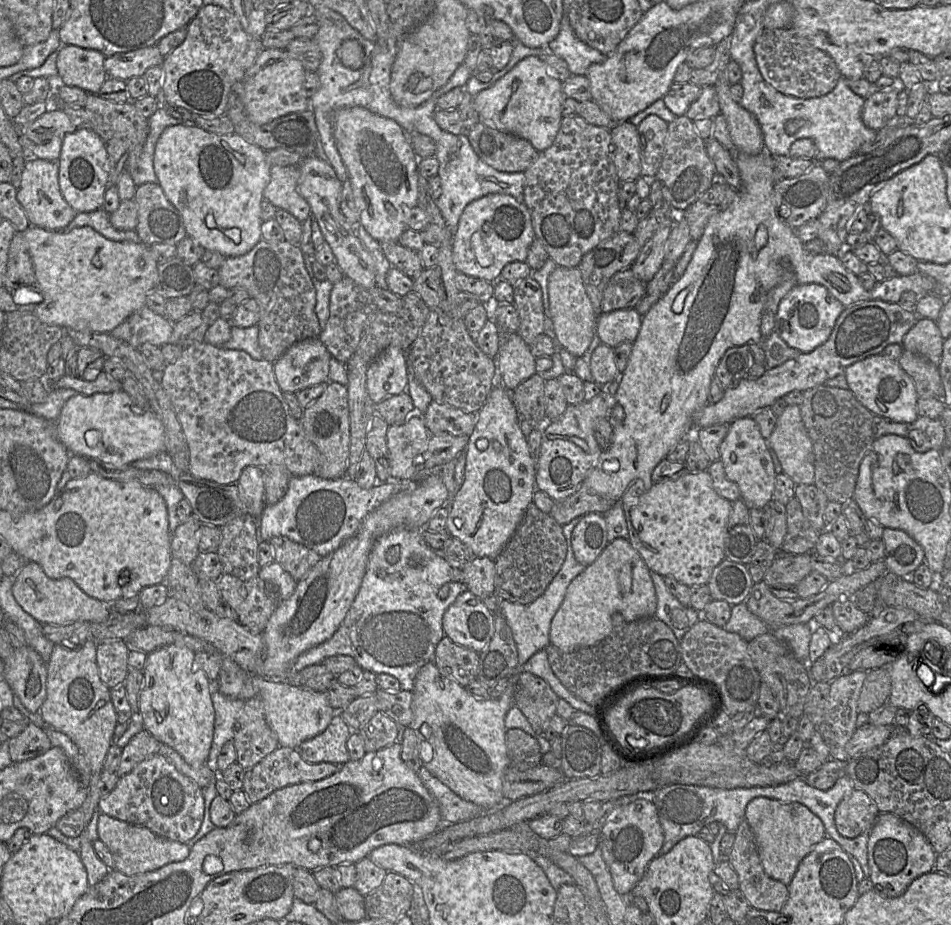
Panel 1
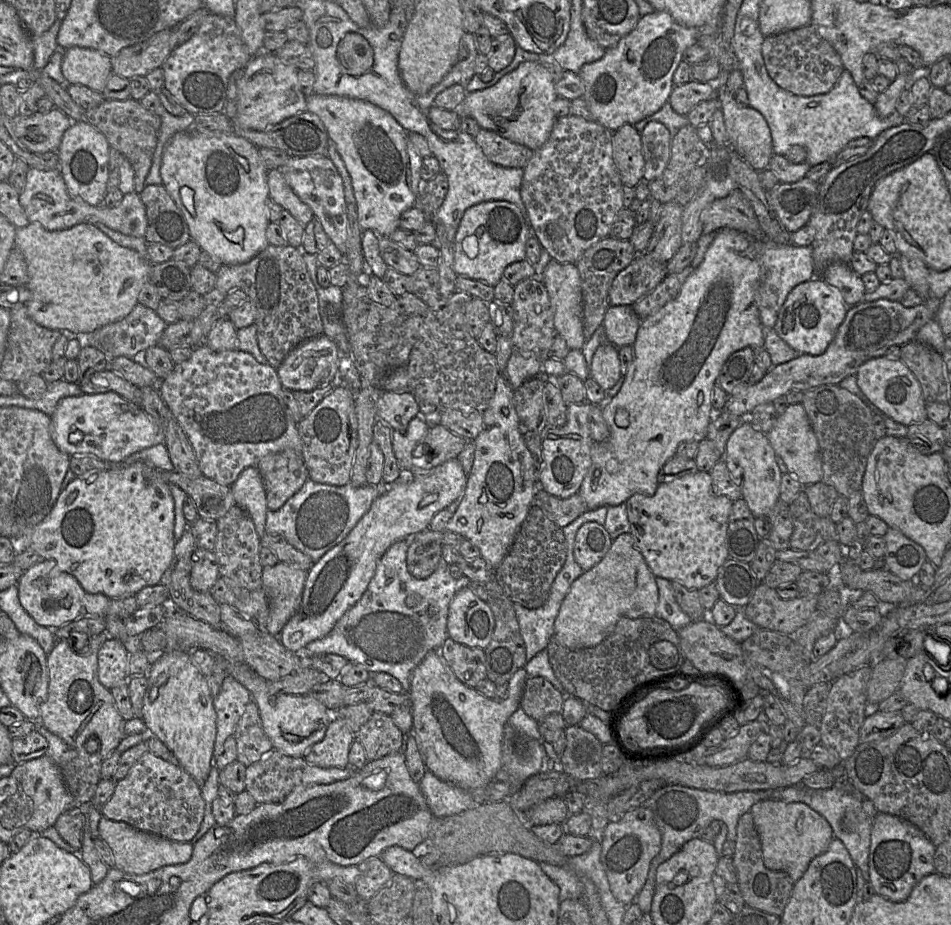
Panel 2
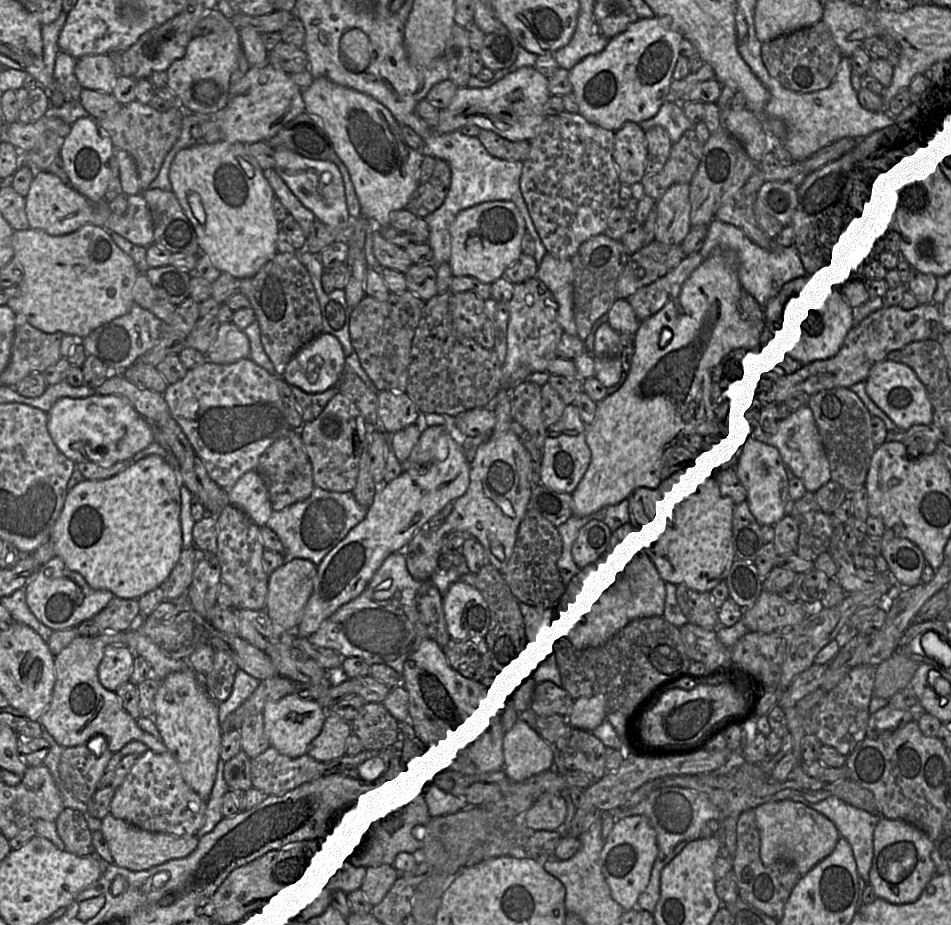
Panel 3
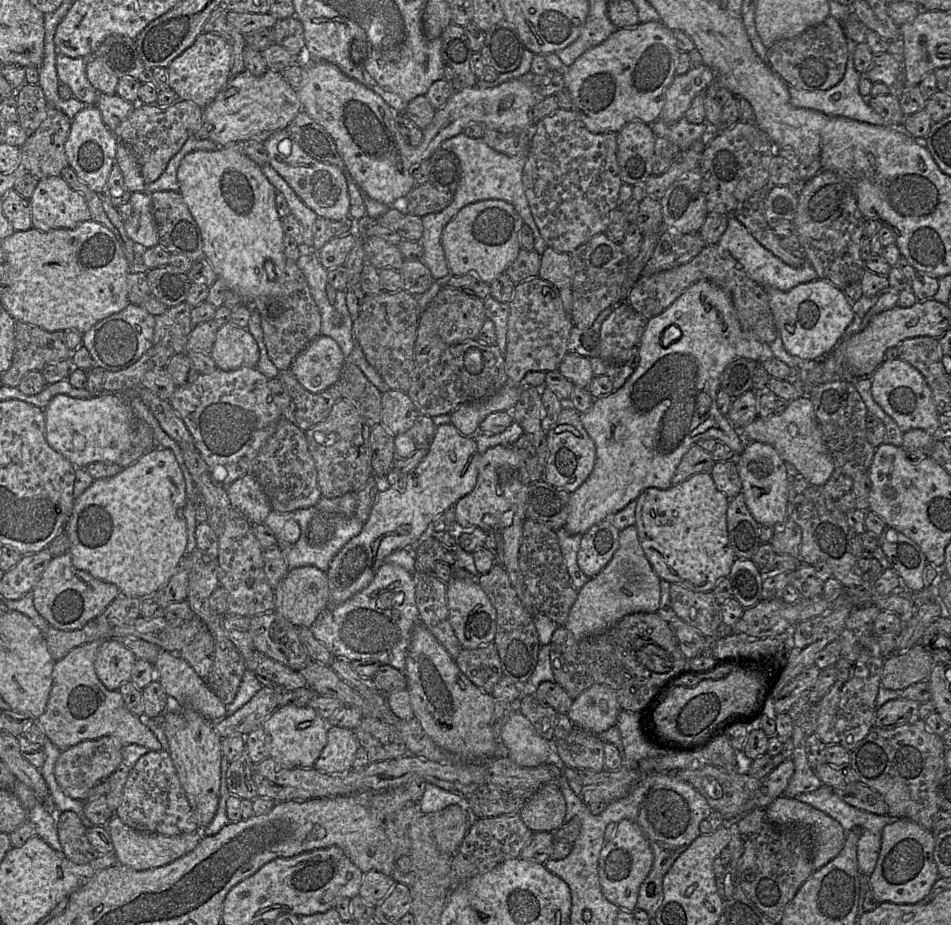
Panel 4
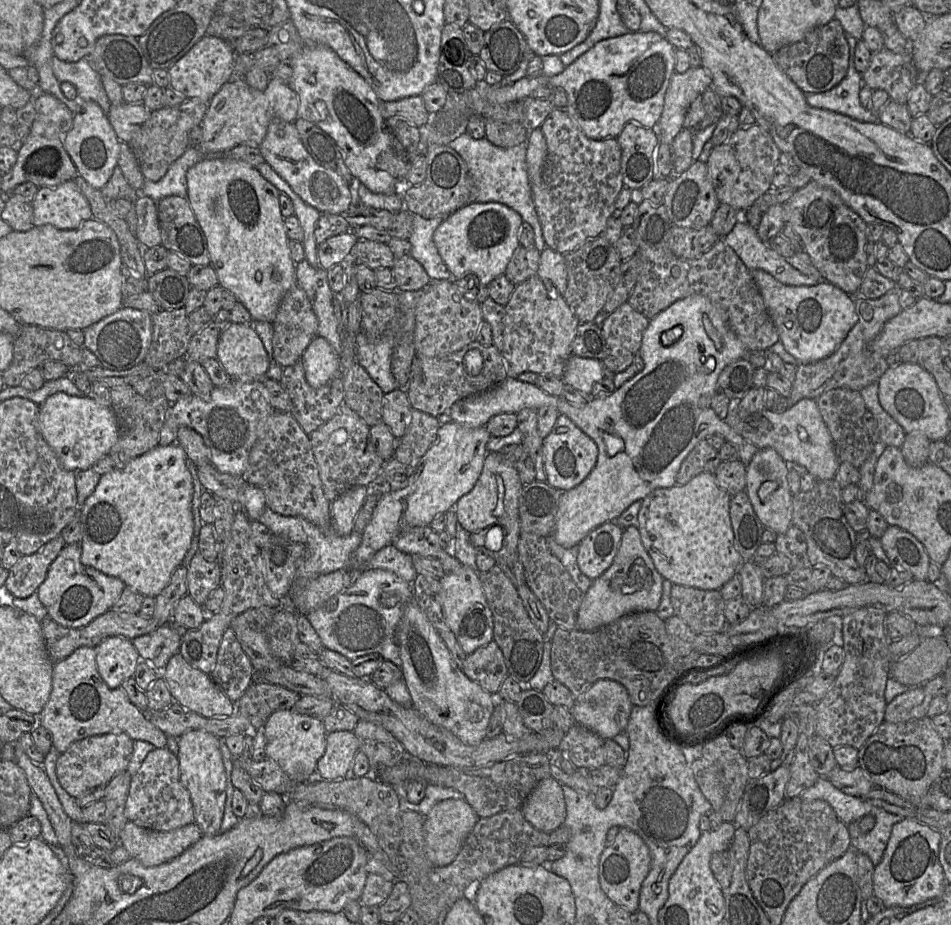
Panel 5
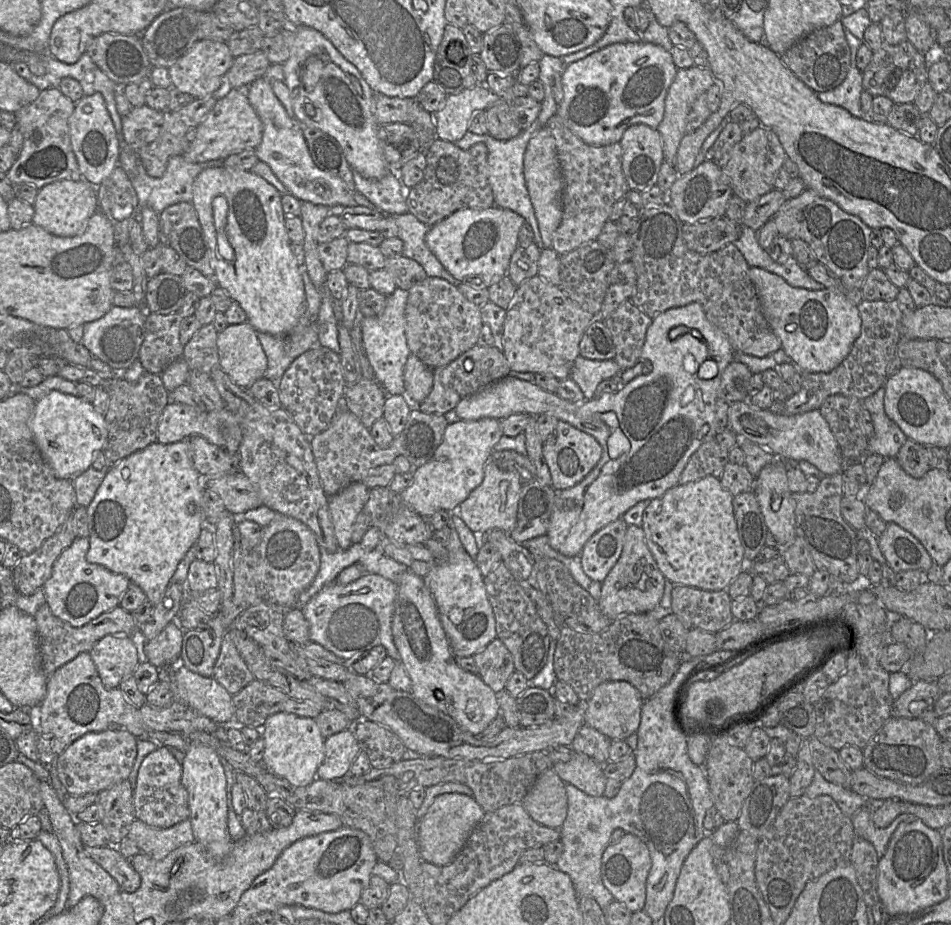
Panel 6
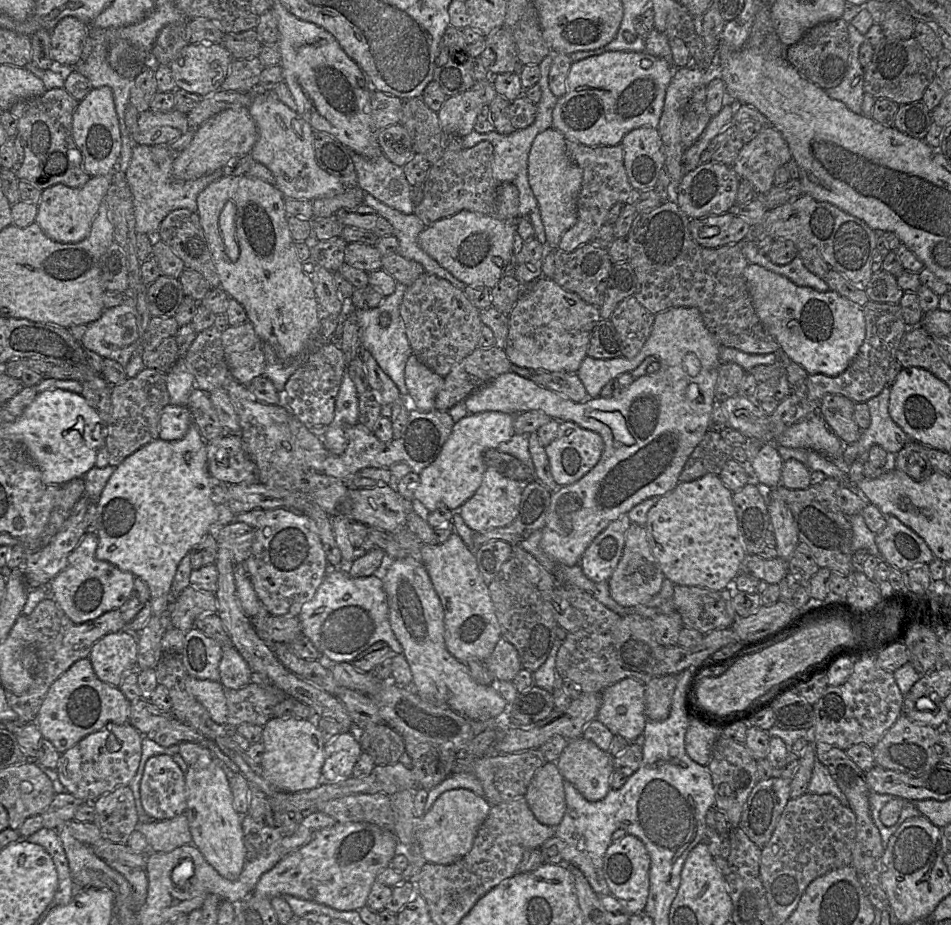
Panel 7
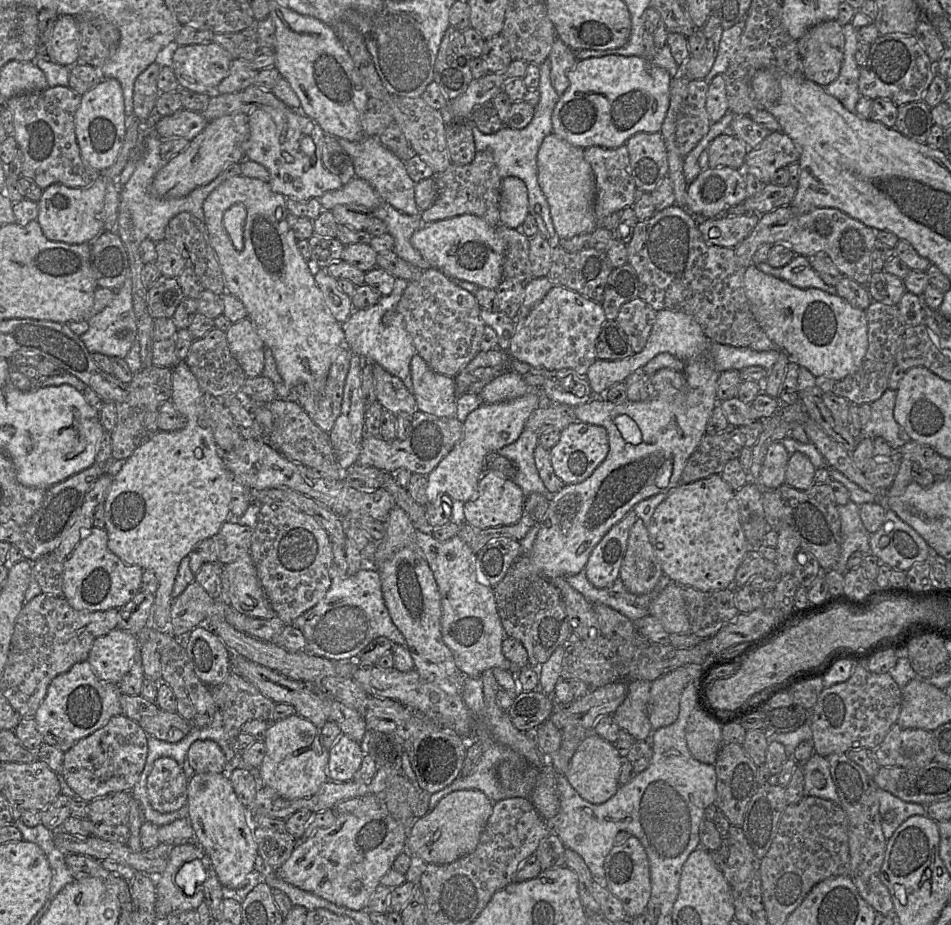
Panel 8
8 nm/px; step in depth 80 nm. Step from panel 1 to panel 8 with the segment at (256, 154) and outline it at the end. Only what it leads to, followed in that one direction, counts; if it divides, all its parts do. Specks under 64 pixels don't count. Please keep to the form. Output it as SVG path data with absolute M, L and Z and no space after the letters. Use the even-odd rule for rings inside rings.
M242 175L234 176L223 181L205 199L203 203L204 223L208 231L210 244L217 255L217 259L223 272L225 291L235 296L243 303L247 311L247 317L255 325L257 334L262 339L264 345L271 349L276 362L277 370L280 376L282 377L284 383L289 388L292 388L298 384L307 384L309 387L323 388L332 363L336 360L336 358L341 354L343 350L347 349L345 333L343 331L342 324L340 324L331 314L329 308L327 307L324 301L323 293L316 284L314 278L314 267L312 266L310 261L306 261L304 259L304 257L297 248L298 240L296 239L293 231L291 230L287 222L289 211L286 207L286 200L287 198L282 194L272 191L268 182L256 178L249 178ZM237 203L244 205L247 212L243 229L244 247L242 251L238 251L235 249L230 236L223 225L224 213L231 206Z

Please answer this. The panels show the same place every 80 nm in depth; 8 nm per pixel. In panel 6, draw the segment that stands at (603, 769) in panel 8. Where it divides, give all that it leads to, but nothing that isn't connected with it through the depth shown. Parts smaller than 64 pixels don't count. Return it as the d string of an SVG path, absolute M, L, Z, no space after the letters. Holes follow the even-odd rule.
M573 753L568 762L554 763L552 768L567 784L570 783L594 797L603 796L607 778L603 773L604 764L583 753Z

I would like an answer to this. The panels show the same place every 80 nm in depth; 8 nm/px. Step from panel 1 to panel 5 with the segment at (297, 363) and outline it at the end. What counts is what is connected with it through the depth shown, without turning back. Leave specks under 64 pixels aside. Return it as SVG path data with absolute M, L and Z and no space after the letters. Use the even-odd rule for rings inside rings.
M316 336L304 351L301 361L305 378L313 388L324 386L340 373L340 358L329 342Z

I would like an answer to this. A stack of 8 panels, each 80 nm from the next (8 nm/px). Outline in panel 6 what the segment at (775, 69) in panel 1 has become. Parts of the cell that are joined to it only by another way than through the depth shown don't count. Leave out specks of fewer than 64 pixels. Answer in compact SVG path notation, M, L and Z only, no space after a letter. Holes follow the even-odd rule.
M840 20L813 30L780 55L783 64L815 93L826 92L840 85L850 66L850 48Z

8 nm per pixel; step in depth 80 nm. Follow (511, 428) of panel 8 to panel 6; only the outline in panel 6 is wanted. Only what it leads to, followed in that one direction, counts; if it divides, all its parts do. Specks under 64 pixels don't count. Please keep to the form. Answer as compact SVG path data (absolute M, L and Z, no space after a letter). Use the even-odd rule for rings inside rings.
M483 418L477 421L460 420L448 424L442 442L431 459L415 470L412 483L398 494L401 502L425 519L429 519L438 510L456 513L458 506L483 481L484 467L490 460L494 445L502 436L500 420L493 418Z

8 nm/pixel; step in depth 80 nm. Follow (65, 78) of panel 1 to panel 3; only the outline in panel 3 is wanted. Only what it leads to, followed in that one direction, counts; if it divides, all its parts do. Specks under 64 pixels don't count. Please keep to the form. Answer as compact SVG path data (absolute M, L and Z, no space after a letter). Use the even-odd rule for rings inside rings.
M88 54L77 59L75 76L83 88L111 94L118 74L108 54Z

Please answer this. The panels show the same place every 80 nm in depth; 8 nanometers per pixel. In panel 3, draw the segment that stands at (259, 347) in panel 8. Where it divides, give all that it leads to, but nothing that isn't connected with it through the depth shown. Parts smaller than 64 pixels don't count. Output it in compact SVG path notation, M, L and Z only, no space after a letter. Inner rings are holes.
M221 323L208 349L207 360L216 364L232 364L250 357L250 342L243 330L235 324Z

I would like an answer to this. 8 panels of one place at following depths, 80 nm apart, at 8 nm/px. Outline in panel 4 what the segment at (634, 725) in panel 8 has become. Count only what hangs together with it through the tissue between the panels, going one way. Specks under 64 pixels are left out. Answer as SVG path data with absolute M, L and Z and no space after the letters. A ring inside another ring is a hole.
M594 684L573 699L567 715L574 726L600 735L616 726L621 710L613 689L605 684Z

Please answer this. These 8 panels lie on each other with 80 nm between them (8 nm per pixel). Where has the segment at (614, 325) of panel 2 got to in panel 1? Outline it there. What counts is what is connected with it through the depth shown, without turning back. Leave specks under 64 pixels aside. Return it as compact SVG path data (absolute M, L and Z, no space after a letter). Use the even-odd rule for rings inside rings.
M635 308L602 313L597 317L596 335L601 344L615 348L621 343L633 343L637 338L642 318Z

